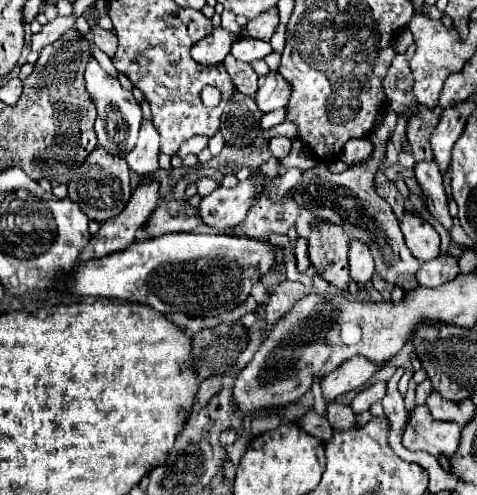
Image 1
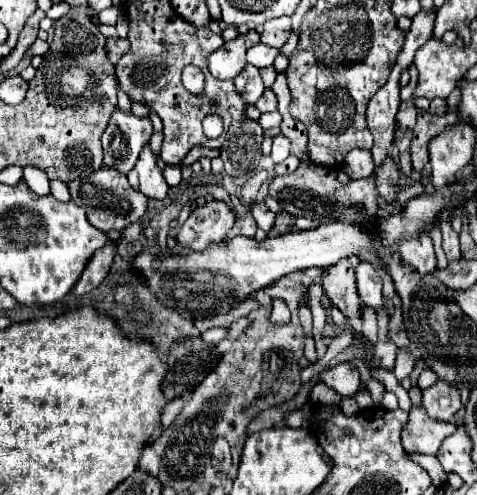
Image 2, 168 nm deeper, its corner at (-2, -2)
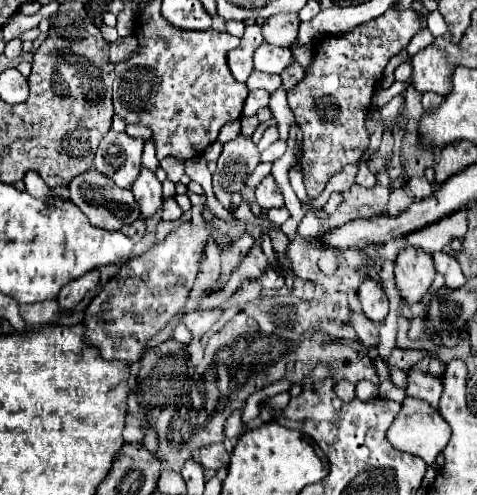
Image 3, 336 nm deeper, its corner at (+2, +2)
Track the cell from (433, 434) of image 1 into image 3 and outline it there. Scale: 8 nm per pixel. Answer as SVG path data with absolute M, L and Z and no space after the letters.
M404 398L402 408L400 408L396 420L388 428L388 442L396 450L408 452L408 454L414 454L414 456L420 456L428 464L434 464L436 456L442 452L442 448L446 446L448 438L450 438L450 426L438 414L438 410L434 410L432 406L428 406L428 402L414 400L414 398Z

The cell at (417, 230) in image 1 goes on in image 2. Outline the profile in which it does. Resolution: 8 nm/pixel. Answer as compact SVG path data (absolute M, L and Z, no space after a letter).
M428 234L410 238L410 242L400 242L398 248L400 248L402 264L412 266L420 276L432 274L436 270L436 256L434 256L432 240Z

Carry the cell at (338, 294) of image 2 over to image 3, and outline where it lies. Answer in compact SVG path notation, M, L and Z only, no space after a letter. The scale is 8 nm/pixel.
M350 312L350 322L354 324L354 330L364 346L368 346L368 348L376 346L376 342L378 342L376 322L370 322L370 318L366 318L362 312Z

